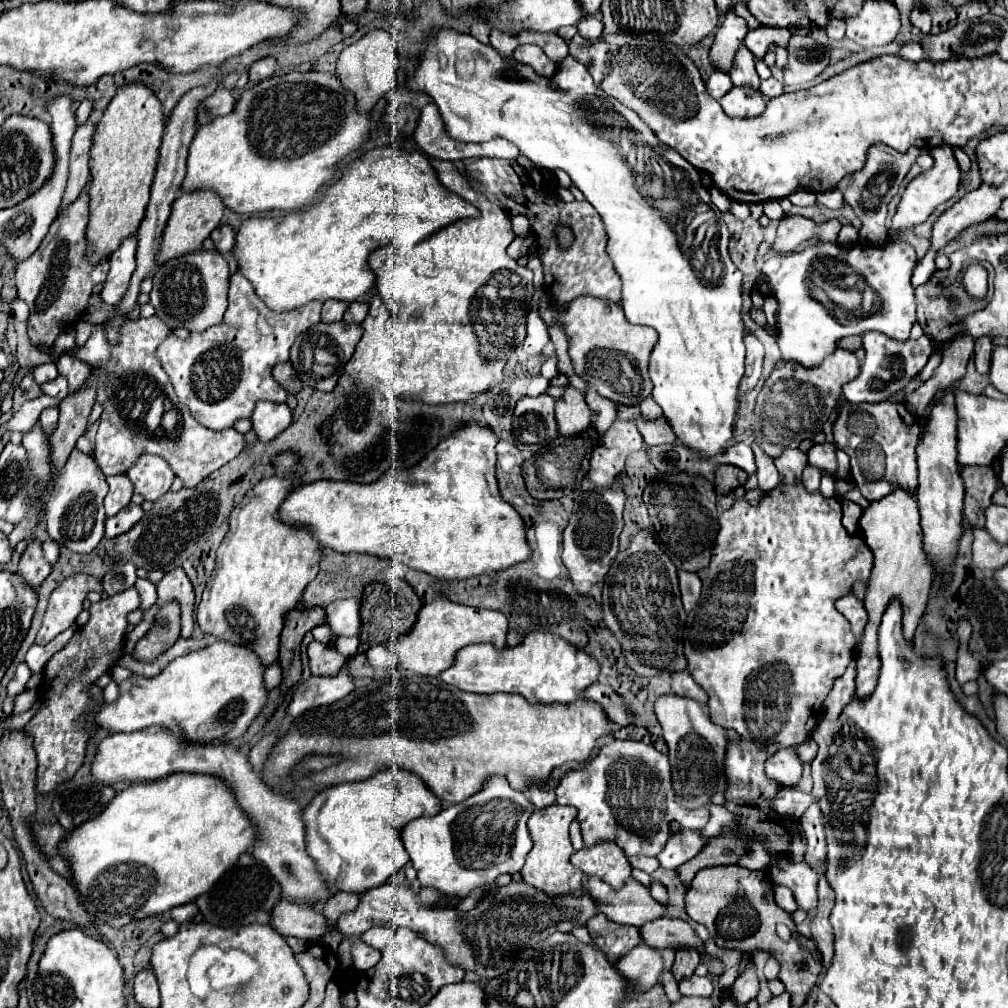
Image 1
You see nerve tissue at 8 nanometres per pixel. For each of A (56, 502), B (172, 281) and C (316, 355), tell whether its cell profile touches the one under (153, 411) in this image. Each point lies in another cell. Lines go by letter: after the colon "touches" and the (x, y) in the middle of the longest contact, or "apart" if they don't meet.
A: touches (98, 465)
B: touches (163, 321)
C: apart

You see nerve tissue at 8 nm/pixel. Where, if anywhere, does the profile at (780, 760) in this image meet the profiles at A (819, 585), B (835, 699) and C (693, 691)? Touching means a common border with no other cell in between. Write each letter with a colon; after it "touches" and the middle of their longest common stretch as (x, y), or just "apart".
A: touches (767, 759)
B: apart
C: apart

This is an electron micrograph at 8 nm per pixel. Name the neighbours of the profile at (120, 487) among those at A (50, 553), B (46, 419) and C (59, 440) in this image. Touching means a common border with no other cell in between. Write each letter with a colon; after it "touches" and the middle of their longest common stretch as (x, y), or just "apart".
A: apart
B: apart
C: apart

